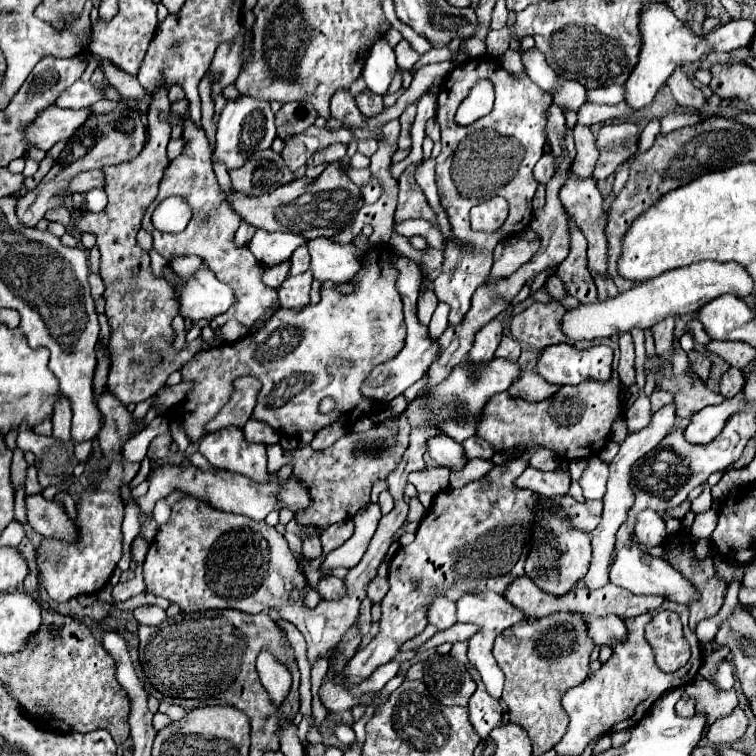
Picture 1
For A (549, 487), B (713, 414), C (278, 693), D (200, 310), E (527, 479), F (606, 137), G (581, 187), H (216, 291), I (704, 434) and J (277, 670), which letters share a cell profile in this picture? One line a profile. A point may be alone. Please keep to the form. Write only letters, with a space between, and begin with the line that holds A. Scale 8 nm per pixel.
A E
B I
C J
D H
F
G

